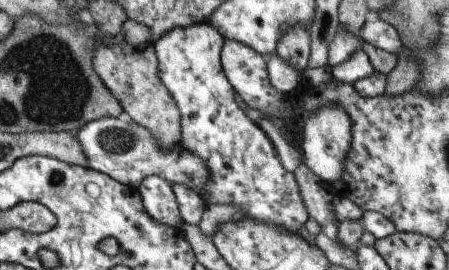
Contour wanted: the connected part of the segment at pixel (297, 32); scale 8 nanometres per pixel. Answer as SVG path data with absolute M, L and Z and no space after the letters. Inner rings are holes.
M292 25L279 38L275 51L283 61L302 72L309 55L309 42L309 30L306 27Z

